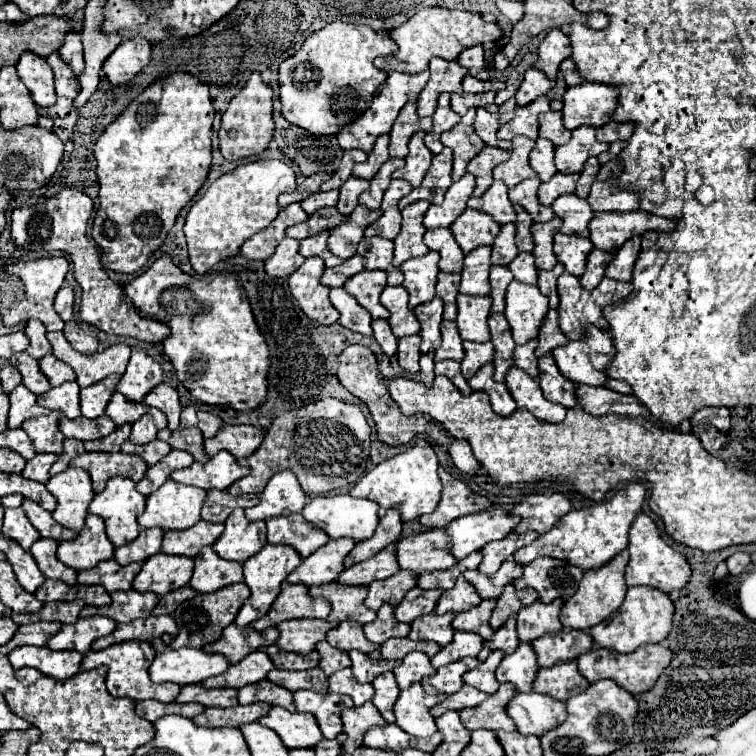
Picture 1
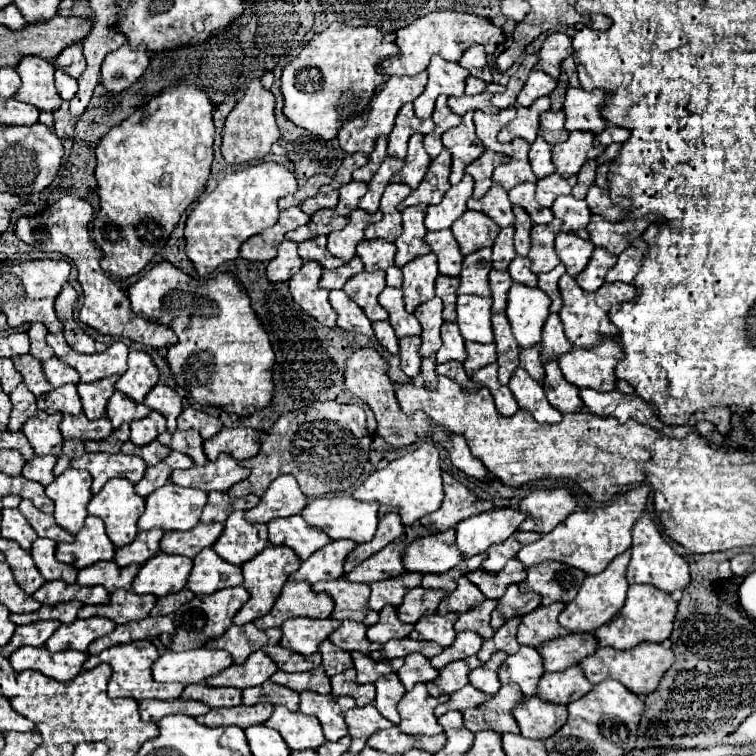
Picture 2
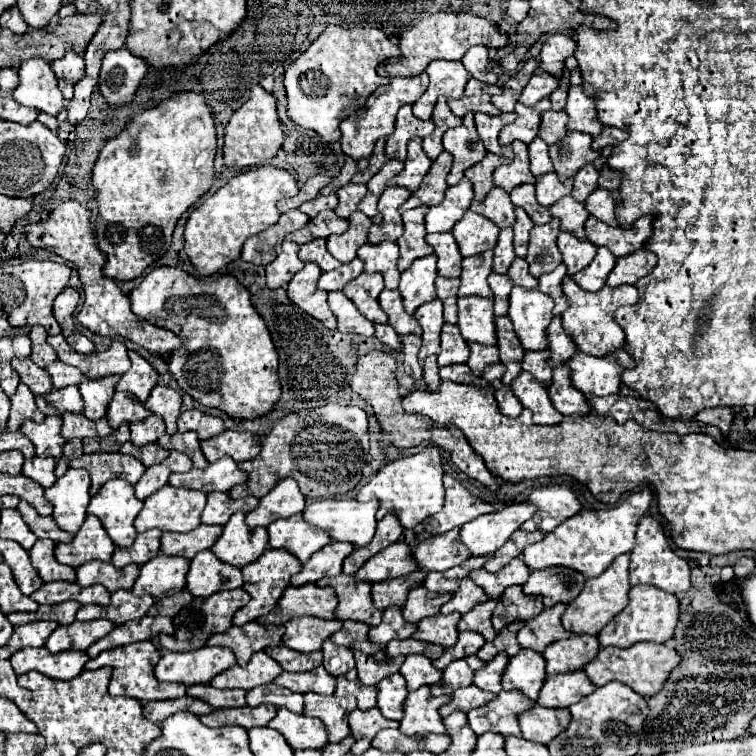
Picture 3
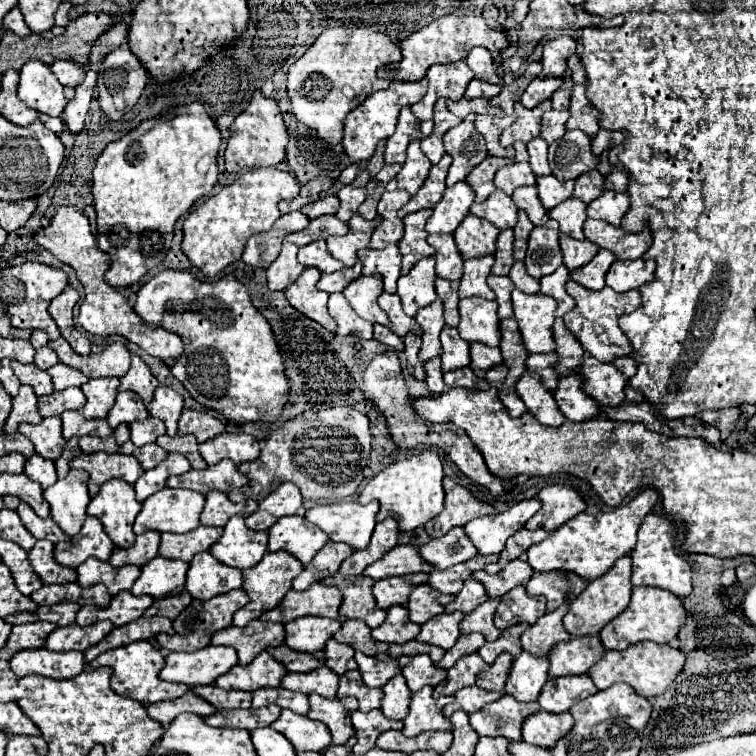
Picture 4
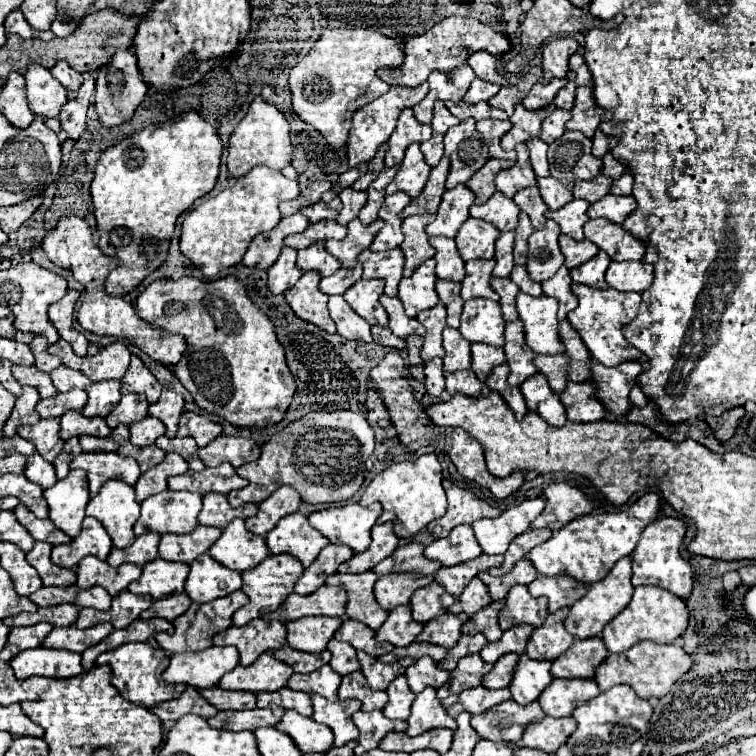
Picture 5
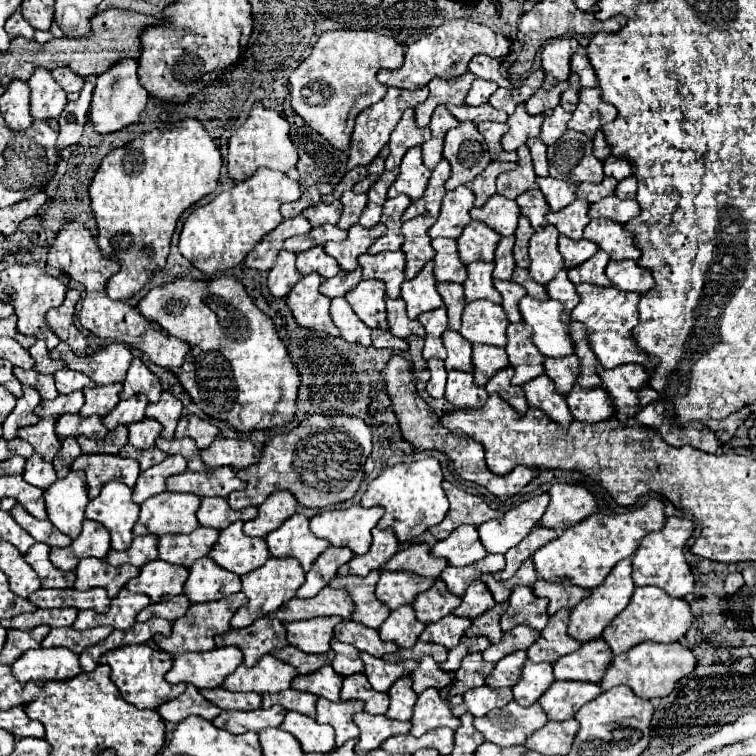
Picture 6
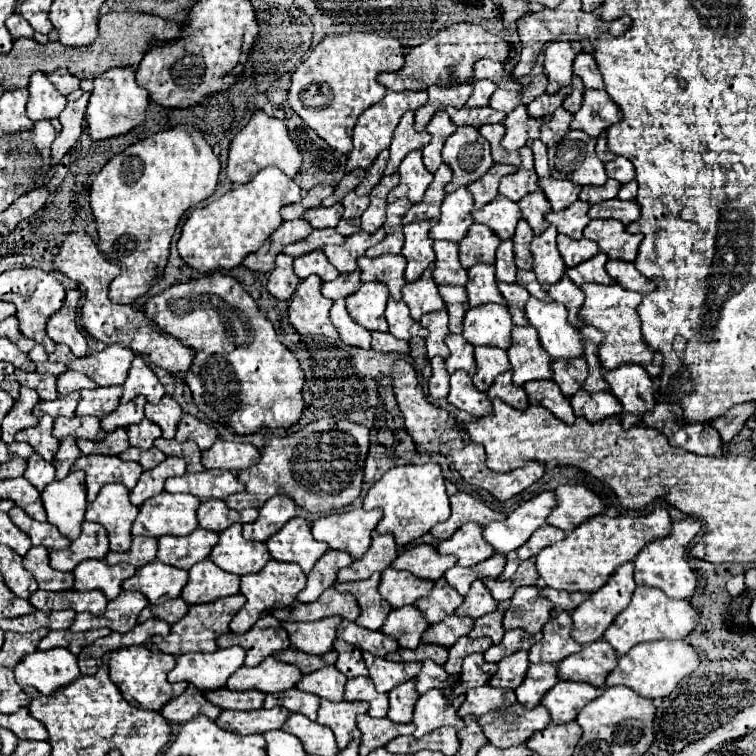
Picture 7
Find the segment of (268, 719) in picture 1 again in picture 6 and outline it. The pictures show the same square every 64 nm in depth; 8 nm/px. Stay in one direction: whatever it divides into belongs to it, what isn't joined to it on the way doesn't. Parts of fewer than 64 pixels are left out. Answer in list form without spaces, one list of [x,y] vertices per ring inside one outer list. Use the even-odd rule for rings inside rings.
[[[288,712],[284,722],[280,724],[282,730],[290,732],[302,746],[304,752],[320,752],[328,754],[336,748],[332,726],[318,724],[314,718],[308,718],[304,714]]]

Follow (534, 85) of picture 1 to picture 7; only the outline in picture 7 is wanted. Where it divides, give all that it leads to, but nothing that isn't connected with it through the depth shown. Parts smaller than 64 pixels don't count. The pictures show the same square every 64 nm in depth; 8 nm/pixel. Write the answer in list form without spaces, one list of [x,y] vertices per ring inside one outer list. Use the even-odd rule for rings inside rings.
[[[570,86],[560,88],[556,94],[542,94],[542,96],[538,96],[536,100],[532,100],[532,102],[528,104],[528,114],[530,114],[532,118],[544,118],[544,116],[552,114],[556,108],[562,106],[562,102],[564,102],[564,98],[568,96],[568,92],[572,92]]]

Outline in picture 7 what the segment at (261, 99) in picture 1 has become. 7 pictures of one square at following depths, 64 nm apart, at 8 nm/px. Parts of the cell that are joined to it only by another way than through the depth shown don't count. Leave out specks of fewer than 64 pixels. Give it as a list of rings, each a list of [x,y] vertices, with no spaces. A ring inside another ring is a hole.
[[[256,110],[252,114],[250,122],[246,124],[246,128],[240,130],[236,134],[236,138],[232,140],[226,174],[234,184],[246,184],[266,166],[276,166],[286,176],[294,178],[302,168],[302,156],[300,156],[300,150],[296,148],[296,144],[290,140],[288,128],[286,128],[284,122],[278,120],[278,118],[266,116],[262,110]]]

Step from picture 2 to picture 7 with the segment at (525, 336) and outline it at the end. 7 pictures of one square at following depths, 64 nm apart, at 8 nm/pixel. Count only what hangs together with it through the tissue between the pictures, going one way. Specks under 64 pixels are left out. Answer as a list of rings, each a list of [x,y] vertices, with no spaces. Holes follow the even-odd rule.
[[[530,298],[526,304],[526,316],[538,330],[542,348],[554,360],[584,356],[584,338],[580,336],[580,330],[568,322],[568,310],[564,304]]]

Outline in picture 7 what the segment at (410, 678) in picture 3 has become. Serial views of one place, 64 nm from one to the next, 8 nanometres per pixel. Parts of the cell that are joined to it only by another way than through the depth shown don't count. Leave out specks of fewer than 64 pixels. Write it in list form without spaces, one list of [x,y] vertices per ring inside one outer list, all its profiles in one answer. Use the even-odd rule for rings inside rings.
[[[424,660],[422,672],[416,678],[416,690],[420,694],[432,690],[432,688],[450,688],[454,684],[454,678],[438,664],[434,664],[432,660]]]

